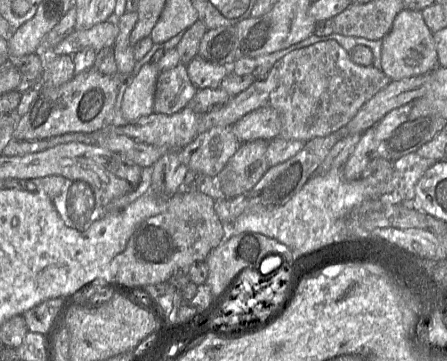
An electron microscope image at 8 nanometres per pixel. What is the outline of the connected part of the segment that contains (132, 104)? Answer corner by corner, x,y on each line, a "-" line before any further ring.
147,63
129,83
121,104
121,113
127,123
153,113
158,74
157,66

